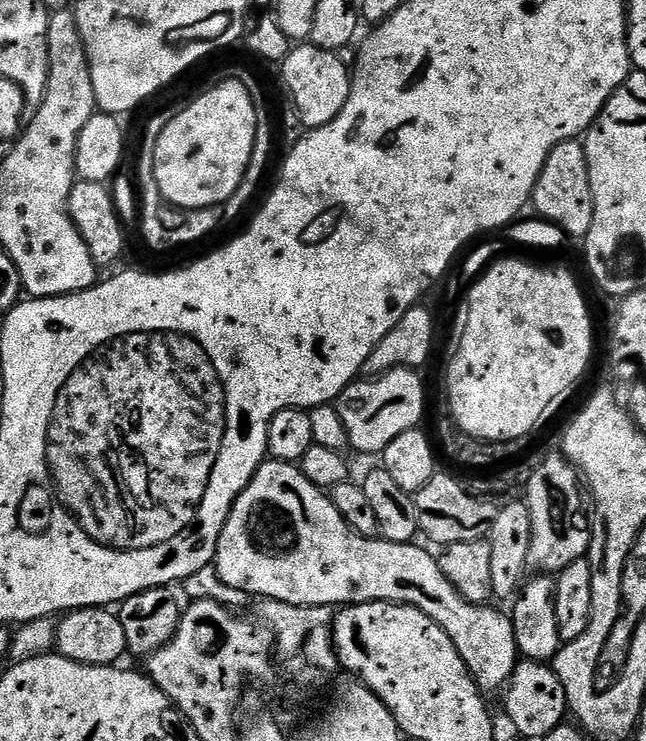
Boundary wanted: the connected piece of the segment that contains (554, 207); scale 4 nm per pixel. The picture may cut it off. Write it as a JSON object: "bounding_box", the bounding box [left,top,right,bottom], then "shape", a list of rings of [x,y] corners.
{"bounding_box":[530,139,594,237],"shape":[[[579,139],[567,140],[550,150],[532,191],[530,204],[533,209],[536,207],[540,211],[537,213],[548,223],[564,231],[565,237],[587,237],[594,218],[594,202],[590,190],[586,150]]]}

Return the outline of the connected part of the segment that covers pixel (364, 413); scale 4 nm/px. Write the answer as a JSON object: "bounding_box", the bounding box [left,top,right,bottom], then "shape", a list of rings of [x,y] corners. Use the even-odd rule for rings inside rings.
{"bounding_box":[334,368,424,456],"shape":[[[395,368],[381,376],[357,379],[334,402],[342,426],[346,426],[348,448],[364,456],[382,454],[398,434],[420,428],[424,416],[424,384],[415,368]]]}

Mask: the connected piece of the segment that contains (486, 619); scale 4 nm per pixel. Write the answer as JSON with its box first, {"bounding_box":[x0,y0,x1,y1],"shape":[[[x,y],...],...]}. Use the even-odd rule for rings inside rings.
{"bounding_box":[214,458,518,694],"shape":[[[268,458],[260,465],[259,470],[254,474],[254,478],[246,486],[246,490],[242,490],[242,494],[238,494],[238,498],[228,515],[226,526],[218,538],[214,563],[218,574],[222,578],[222,582],[226,582],[226,586],[234,586],[238,590],[248,593],[249,597],[252,598],[267,598],[300,607],[347,606],[350,604],[366,604],[374,600],[387,600],[389,604],[409,604],[414,606],[418,610],[422,610],[422,614],[426,614],[438,626],[442,626],[442,630],[446,630],[450,642],[454,642],[462,662],[466,662],[468,673],[472,675],[481,692],[491,694],[491,692],[498,691],[497,693],[499,693],[507,685],[508,681],[511,680],[512,671],[515,670],[518,663],[514,626],[511,619],[505,613],[503,616],[496,608],[488,608],[489,605],[487,603],[472,604],[466,598],[462,598],[462,594],[458,594],[458,590],[454,590],[454,586],[448,581],[446,574],[442,574],[439,559],[435,555],[432,557],[426,549],[419,548],[418,545],[419,543],[416,542],[395,544],[383,538],[359,536],[346,523],[344,516],[338,514],[338,510],[332,505],[331,495],[326,494],[325,489],[314,486],[314,482],[310,482],[310,478],[306,478],[306,474],[302,474],[296,464],[287,464],[281,460]]]}

